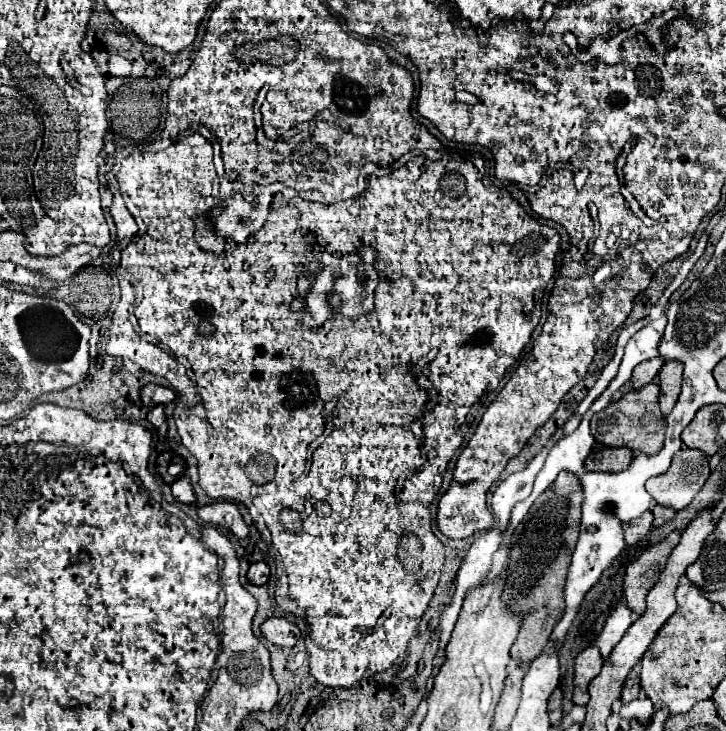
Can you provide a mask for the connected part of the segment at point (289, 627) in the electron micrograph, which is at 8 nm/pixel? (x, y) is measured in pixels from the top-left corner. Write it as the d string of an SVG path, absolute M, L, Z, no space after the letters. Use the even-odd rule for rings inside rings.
M271 617L261 625L261 633L267 641L271 641L277 647L293 647L299 641L299 629L297 625L281 619Z

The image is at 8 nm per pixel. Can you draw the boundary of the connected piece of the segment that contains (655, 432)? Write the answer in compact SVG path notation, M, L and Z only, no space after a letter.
M649 383L637 391L625 393L619 401L595 413L591 419L591 431L595 435L595 441L603 447L627 447L633 453L643 455L659 453L665 439L665 417L659 411L657 399L659 399L659 385Z

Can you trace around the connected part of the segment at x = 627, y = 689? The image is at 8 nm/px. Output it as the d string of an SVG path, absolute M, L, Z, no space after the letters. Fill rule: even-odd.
M631 669L625 685L623 685L623 691L621 691L621 701L627 703L627 701L633 701L637 699L641 693L641 685L639 685L639 673L637 669Z

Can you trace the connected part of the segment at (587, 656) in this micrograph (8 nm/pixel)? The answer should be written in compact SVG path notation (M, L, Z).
M595 645L583 649L575 659L575 691L573 691L573 703L585 705L589 701L587 687L595 675L599 675L603 665L603 657Z

